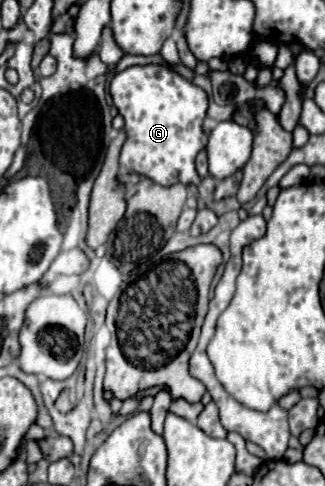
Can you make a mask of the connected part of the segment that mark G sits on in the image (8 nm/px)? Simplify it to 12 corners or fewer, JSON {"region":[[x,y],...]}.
{"region":[[168,63],[116,73],[120,165],[198,185],[206,91]]}

